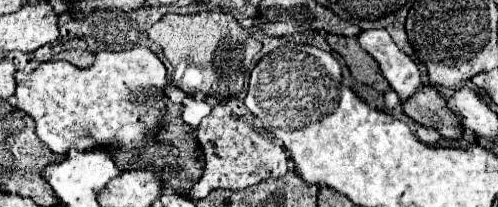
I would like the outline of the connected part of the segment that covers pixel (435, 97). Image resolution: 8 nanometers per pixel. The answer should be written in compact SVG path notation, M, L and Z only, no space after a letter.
M430 85L418 89L416 95L404 103L404 111L416 123L434 127L436 131L440 131L440 135L444 139L452 139L452 141L462 139L464 129L462 129L460 117L452 115L452 111L448 111L446 99Z

